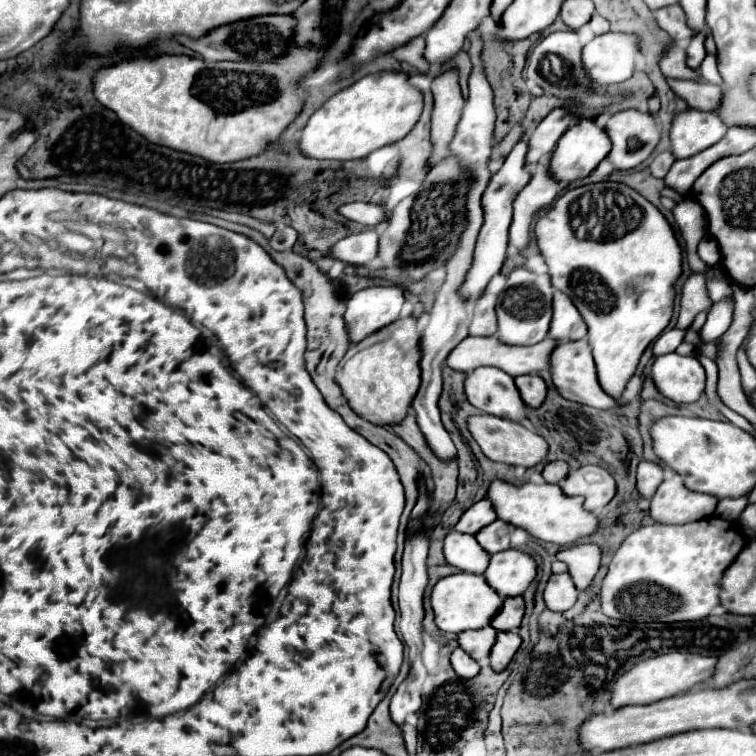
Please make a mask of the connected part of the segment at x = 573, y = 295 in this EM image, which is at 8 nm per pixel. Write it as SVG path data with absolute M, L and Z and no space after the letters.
M604 181L604 183L592 183L592 185L584 185L584 187L576 187L576 189L570 189L566 191L564 195L560 195L552 205L550 209L546 211L540 211L538 215L538 221L534 225L534 241L538 243L538 249L540 249L540 255L544 257L546 265L548 265L548 273L552 277L552 285L566 293L572 303L578 307L578 311L582 313L586 325L588 325L588 343L592 347L592 355L594 355L594 361L596 361L596 373L598 373L598 381L600 381L600 387L612 395L616 401L620 401L624 389L626 389L626 383L630 381L630 377L634 375L636 367L638 367L638 361L640 361L640 355L644 353L644 349L668 327L670 323L670 317L672 317L672 309L674 309L674 281L680 277L682 273L682 251L680 251L680 245L674 237L674 231L672 227L668 225L668 221L664 219L664 215L650 203L646 201L640 193L636 193L634 189L630 189L628 185L622 185L622 183L610 183L610 181Z

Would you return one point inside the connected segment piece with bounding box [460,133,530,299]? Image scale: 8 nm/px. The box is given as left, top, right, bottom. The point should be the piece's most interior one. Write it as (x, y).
(490, 253)

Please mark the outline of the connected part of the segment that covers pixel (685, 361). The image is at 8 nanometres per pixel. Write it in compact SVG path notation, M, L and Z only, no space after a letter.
M678 353L656 357L652 365L652 379L656 389L678 405L698 401L706 387L706 373L700 361Z

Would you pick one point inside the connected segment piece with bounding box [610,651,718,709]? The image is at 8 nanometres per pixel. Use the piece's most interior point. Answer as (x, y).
(664, 676)

